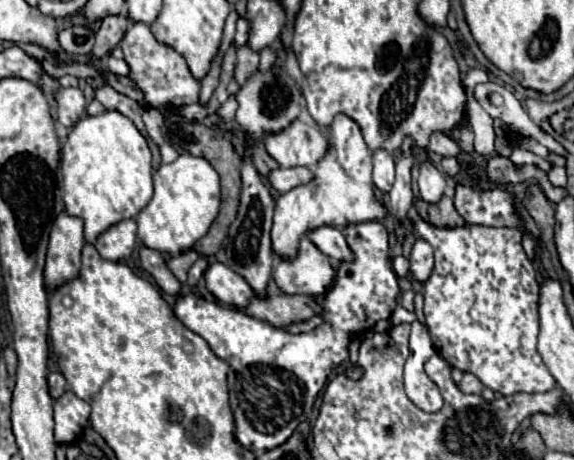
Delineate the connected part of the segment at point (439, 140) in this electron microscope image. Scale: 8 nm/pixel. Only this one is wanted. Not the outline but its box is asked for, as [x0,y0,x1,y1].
[428,132,462,156]

